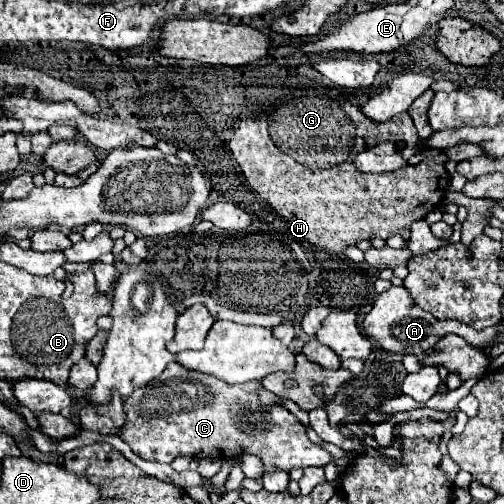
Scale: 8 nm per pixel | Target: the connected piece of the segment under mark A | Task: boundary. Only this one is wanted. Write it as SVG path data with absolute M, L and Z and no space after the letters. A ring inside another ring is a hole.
M403 284L401 286L391 286L389 290L381 292L375 298L371 312L363 320L363 330L365 330L365 336L369 336L381 350L391 352L391 354L399 354L399 356L427 354L437 346L437 342L445 334L459 334L469 344L475 344L475 346L481 346L481 348L489 346L493 342L493 338L499 334L499 326L489 326L489 328L483 328L483 330L475 330L469 324L461 324L457 320L437 320L433 314L425 312L423 308L419 308L411 300L411 294L407 292L407 288Z

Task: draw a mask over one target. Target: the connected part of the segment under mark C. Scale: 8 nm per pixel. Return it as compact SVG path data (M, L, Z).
M171 362L163 370L163 376L159 376L159 380L151 380L149 386L135 390L131 394L131 400L125 400L127 422L121 428L119 436L143 460L157 460L167 464L177 456L233 458L241 454L257 454L263 460L263 472L271 468L281 468L289 472L291 468L325 466L331 460L331 456L321 446L313 444L307 438L305 426L283 406L263 406L257 398L257 388L259 388L259 382L229 386L229 384L223 384L223 380L215 380L213 376L203 376L187 368L179 368L177 362Z

